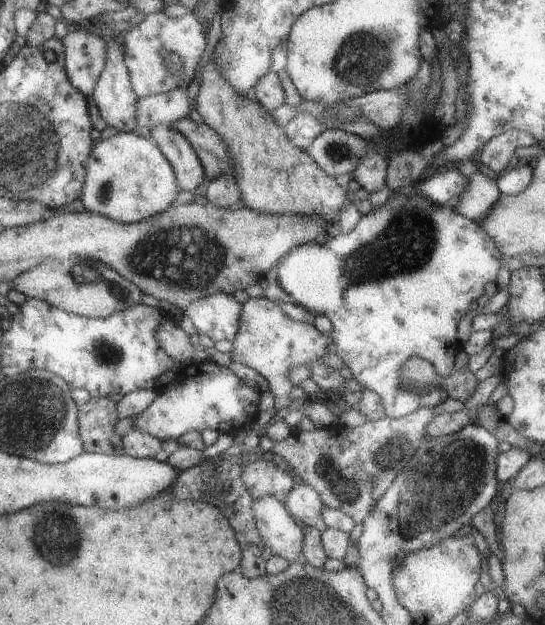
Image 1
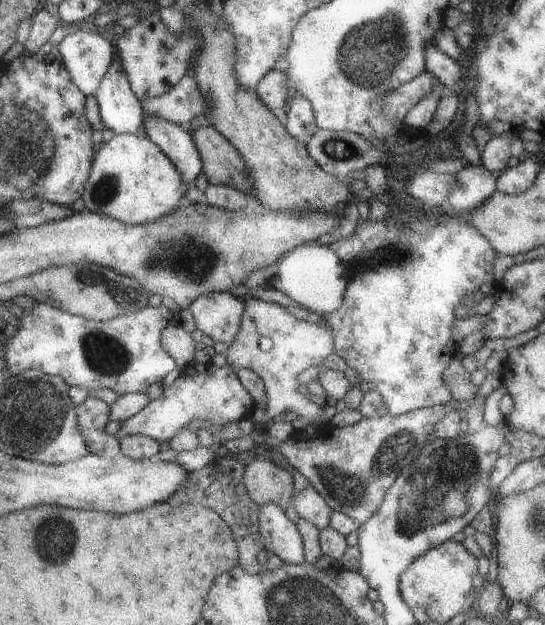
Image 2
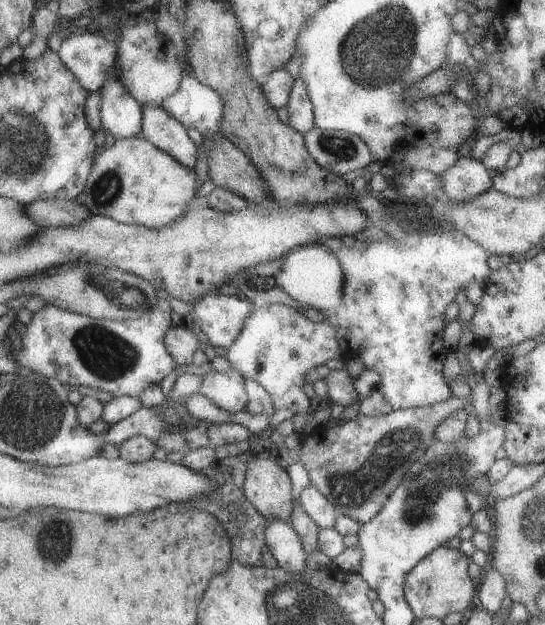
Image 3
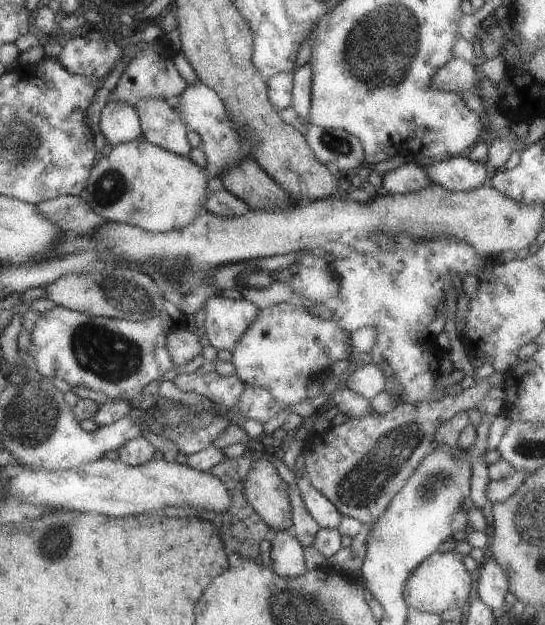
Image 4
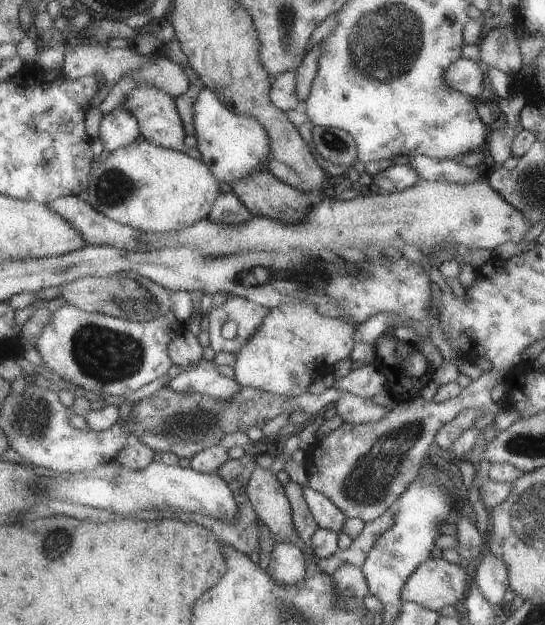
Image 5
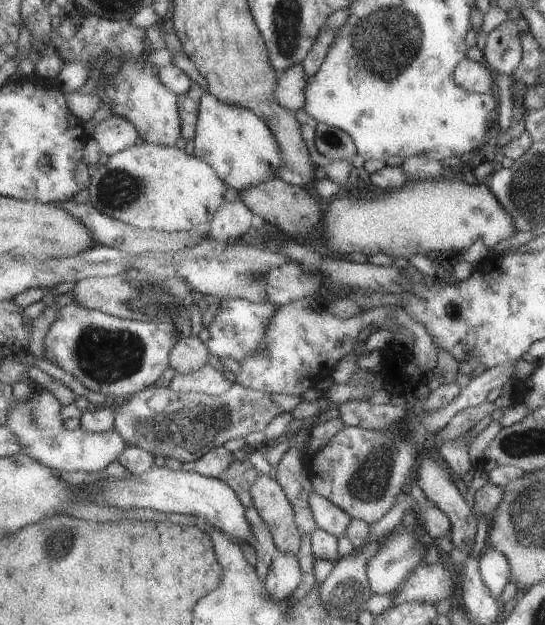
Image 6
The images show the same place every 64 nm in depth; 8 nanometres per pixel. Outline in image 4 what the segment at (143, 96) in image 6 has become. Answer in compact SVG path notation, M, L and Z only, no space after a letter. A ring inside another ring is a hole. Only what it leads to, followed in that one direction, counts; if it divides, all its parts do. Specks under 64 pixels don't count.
M141 100L137 102L141 112L143 138L167 152L191 160L191 142L187 138L189 128L185 120L165 100Z

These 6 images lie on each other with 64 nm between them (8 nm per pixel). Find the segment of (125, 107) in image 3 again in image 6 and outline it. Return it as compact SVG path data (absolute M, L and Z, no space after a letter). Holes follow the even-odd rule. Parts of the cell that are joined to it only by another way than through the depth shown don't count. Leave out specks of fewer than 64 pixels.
M111 114L97 126L95 132L95 140L101 144L103 154L109 158L113 154L121 154L123 150L129 150L129 146L137 146L139 136L141 132L137 130L137 124L125 114Z

